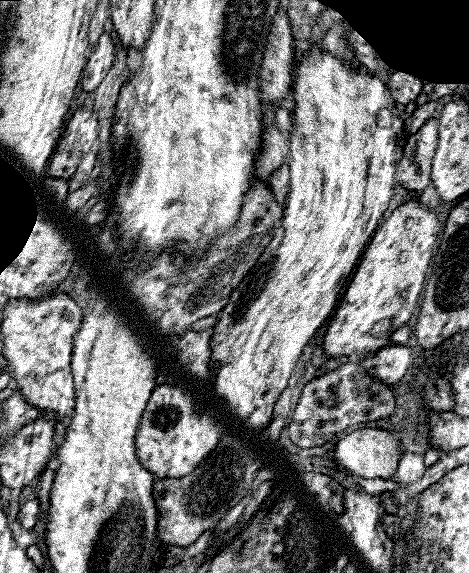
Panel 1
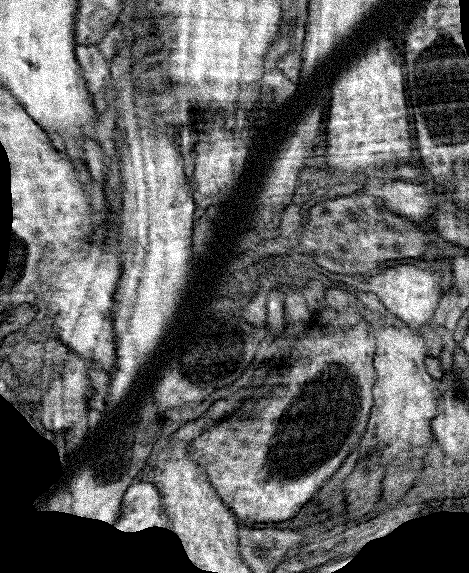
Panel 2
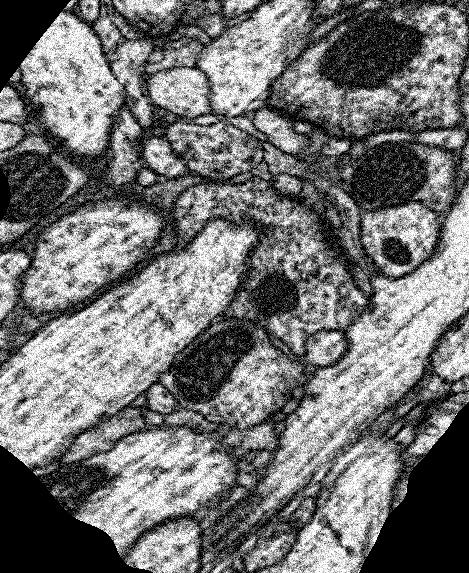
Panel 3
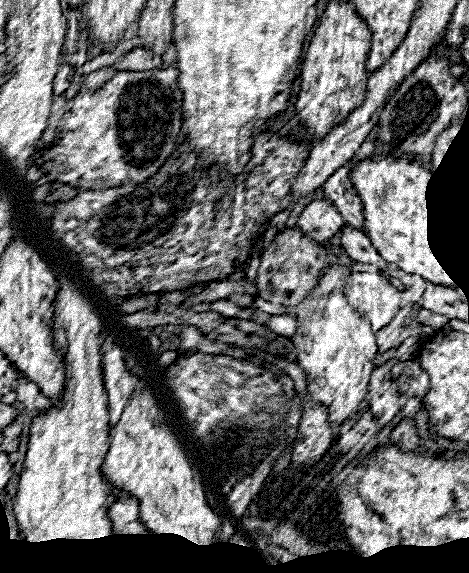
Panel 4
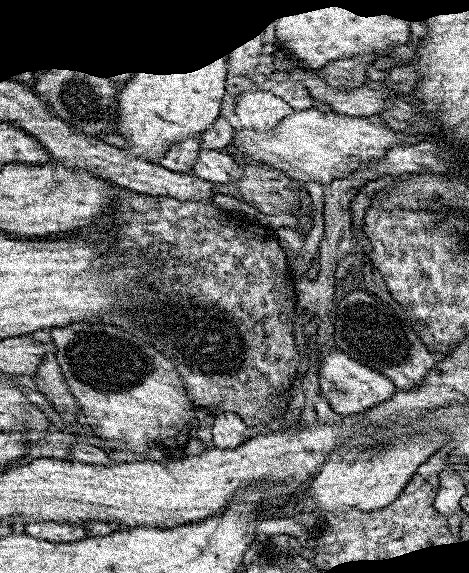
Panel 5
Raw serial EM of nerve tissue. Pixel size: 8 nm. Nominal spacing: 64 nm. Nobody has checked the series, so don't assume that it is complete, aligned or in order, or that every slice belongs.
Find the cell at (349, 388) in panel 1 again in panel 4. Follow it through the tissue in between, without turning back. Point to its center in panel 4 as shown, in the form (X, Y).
(292, 264)

